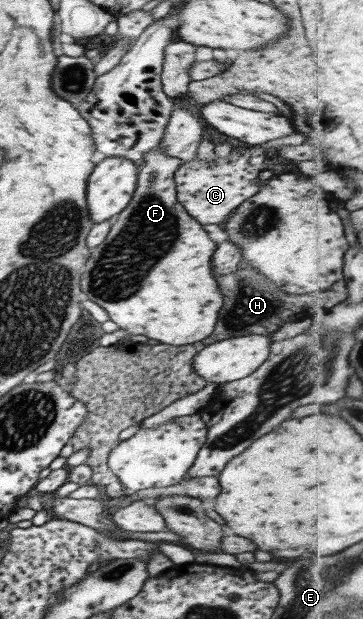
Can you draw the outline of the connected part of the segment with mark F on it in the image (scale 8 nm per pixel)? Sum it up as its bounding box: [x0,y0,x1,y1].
[79,145,221,346]

